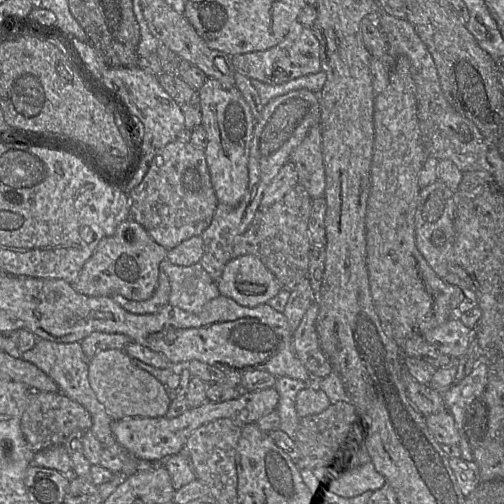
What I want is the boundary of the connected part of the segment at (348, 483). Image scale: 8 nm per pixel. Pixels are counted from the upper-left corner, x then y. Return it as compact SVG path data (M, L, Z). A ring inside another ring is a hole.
M371 461L357 468L317 465L311 471L322 488L345 498L353 498L366 491L374 492L386 483Z

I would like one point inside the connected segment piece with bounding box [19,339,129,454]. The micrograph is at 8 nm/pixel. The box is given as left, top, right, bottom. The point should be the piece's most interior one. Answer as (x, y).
(66, 363)

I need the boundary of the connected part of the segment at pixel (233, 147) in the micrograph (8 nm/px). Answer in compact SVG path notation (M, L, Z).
M208 78L198 92L202 126L207 133L204 152L217 200L222 204L237 206L249 185L248 161L255 119L236 87L226 89L219 81Z

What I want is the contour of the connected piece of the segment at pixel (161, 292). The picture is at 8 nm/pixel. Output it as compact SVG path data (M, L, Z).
M160 271L157 287L149 299L134 301L120 294L114 294L111 295L111 297L128 312L134 314L153 314L159 312L163 307L169 304L170 292L169 279L164 271Z

